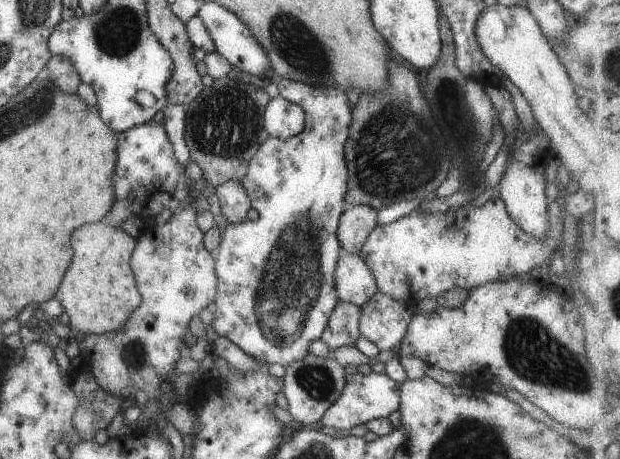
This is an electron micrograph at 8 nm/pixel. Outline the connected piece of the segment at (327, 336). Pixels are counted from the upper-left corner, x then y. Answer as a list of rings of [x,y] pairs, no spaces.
[[[338,300],[318,339],[323,341],[329,350],[340,346],[354,346],[354,342],[360,337],[358,331],[359,315],[359,306]]]

